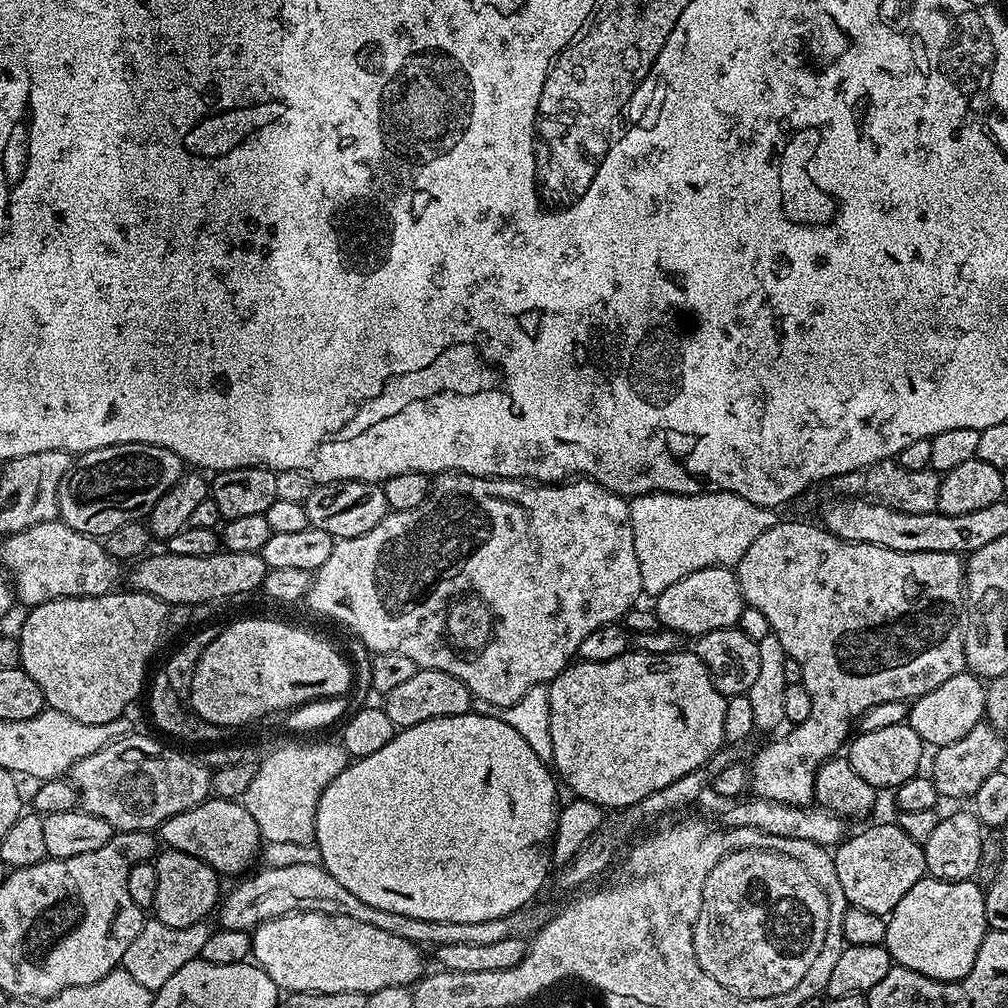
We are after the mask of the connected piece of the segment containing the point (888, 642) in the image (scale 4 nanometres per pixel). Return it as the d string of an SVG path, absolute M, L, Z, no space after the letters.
M777 522L766 534L754 538L750 550L742 554L742 558L734 565L734 571L738 578L738 586L744 595L747 607L760 610L766 616L766 622L770 622L771 633L776 635L785 650L787 659L798 662L802 670L800 683L810 690L810 718L806 722L789 727L785 736L769 742L765 748L756 752L756 757L750 763L750 792L753 797L773 800L776 803L808 806L813 803L816 795L816 777L821 768L837 755L836 752L849 743L854 732L854 725L859 721L860 715L872 706L878 706L882 702L894 702L895 700L911 701L913 698L934 690L934 686L942 686L946 678L954 678L954 674L965 671L964 663L964 629L960 624L962 620L961 605L966 600L964 587L964 570L966 564L955 552L899 552L873 544L855 544L849 540L840 540L833 532L829 532L823 526L815 528L812 524L784 524Z

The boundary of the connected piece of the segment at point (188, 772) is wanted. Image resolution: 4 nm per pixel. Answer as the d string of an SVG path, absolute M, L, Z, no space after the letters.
M117 736L102 750L76 761L70 769L70 781L79 796L79 807L83 811L94 814L98 818L106 818L110 826L117 832L152 832L159 829L166 818L174 818L174 814L182 814L182 810L190 810L202 801L209 799L212 789L211 771L207 772L196 760L159 744L152 736Z

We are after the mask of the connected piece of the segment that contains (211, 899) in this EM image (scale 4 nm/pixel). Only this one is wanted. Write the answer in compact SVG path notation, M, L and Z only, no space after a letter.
M164 850L155 857L154 863L158 870L158 892L154 894L151 911L155 919L161 920L166 926L185 928L207 921L214 909L221 903L221 877L206 862L194 858L190 854Z

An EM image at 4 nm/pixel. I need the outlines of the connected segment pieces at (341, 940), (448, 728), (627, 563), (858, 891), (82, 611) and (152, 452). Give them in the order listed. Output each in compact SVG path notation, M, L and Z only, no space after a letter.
M294 911L257 925L251 938L251 959L285 993L367 994L395 984L411 986L426 972L420 944L350 917Z
M473 710L466 714L458 714L454 718L434 718L430 722L418 722L418 726L399 729L395 738L390 742L386 742L386 746L382 746L382 750L378 750L369 756L353 759L348 768L342 770L342 774L338 774L338 778L334 778L334 782L330 782L330 786L326 786L326 790L320 795L320 801L316 803L316 838L314 844L320 850L320 864L323 865L323 868L332 874L338 882L342 882L342 885L346 886L347 890L350 890L355 897L360 898L362 902L366 902L368 906L394 911L395 914L409 915L410 918L434 919L435 922L489 922L490 919L500 919L503 916L527 909L529 907L528 903L539 894L540 887L547 882L548 871L554 868L552 843L556 841L556 818L558 815L556 784L558 788L558 780L553 769L549 767L545 760L538 758L538 754L534 754L534 750L530 750L530 745L523 740L522 734L518 734L518 730L512 729L511 726L506 726L506 722L502 722L499 715L483 716Z
M445 472L437 475L431 481L428 499L422 502L422 506L414 506L414 510L402 510L401 512L389 511L388 516L382 518L382 522L378 522L378 526L374 526L374 530L370 530L366 534L358 534L358 538L336 540L334 550L330 550L330 558L326 558L326 562L322 562L322 566L312 577L312 585L308 588L306 604L309 604L318 615L329 616L330 619L337 620L342 627L349 628L369 648L369 653L397 652L398 654L406 654L406 658L414 658L417 668L433 668L434 670L442 670L446 674L454 674L454 678L466 682L466 686L472 691L473 697L476 700L490 702L493 709L499 710L510 706L514 702L518 702L518 698L522 698L522 694L526 694L526 690L530 690L530 686L551 682L561 670L568 667L573 657L579 653L582 646L582 638L586 638L586 634L594 634L594 630L598 630L598 626L606 626L607 624L623 621L625 614L639 601L636 599L642 596L644 587L642 586L642 570L638 570L638 554L634 554L634 530L630 522L628 506L629 501L625 497L619 496L617 492L609 492L608 489L603 488L601 484L597 484L591 478L572 478L567 482L557 482L551 486L541 486L539 483L529 482L523 478L506 480L491 476L471 476L465 472Z
M896 822L876 824L873 828L862 829L857 836L850 836L840 840L834 848L838 882L842 882L842 894L848 899L851 907L870 910L870 914L887 917L894 910L894 906L898 906L898 902L906 898L910 886L925 879L928 867L924 857L924 846L914 842L914 838L910 838L910 834L906 834L906 830L902 830Z
M113 590L107 592L103 598L94 596L75 596L74 598L58 598L51 600L45 604L35 605L31 609L32 612L24 620L24 625L18 631L18 639L20 642L20 667L24 669L26 674L30 674L30 678L34 678L34 682L38 682L38 686L44 695L45 705L53 712L61 712L70 718L74 718L78 722L86 722L87 724L105 724L111 720L119 720L125 715L124 711L131 706L136 700L136 695L140 692L140 687L145 687L144 671L148 668L148 659L152 656L152 651L156 648L156 643L161 643L162 633L164 630L164 617L166 615L166 605L158 598L154 598L145 592L135 590L127 590L128 592L120 592L121 590Z
M115 444L81 452L58 486L58 519L87 536L109 536L118 526L147 517L158 498L169 492L185 471L179 454L153 444Z

